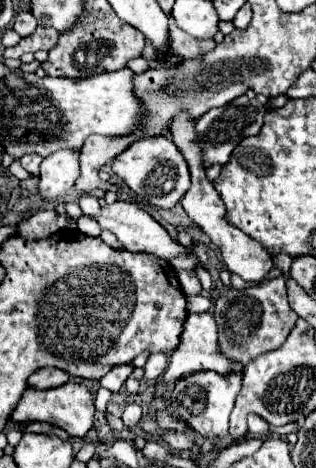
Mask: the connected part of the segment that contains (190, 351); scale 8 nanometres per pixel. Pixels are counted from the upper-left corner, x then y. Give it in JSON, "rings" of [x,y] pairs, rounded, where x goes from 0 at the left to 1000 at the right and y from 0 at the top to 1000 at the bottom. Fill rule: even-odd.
{"rings":[[[671,667],[598,671],[585,679],[579,709],[573,709],[573,731],[566,731],[566,739],[554,744],[554,752],[535,769],[535,786],[516,799],[516,816],[547,821],[573,803],[598,803],[611,795],[636,795],[636,791],[674,791],[693,803],[737,803],[750,795],[769,795],[763,778],[750,778],[744,769],[725,769],[712,756],[693,752],[690,703]]]}

